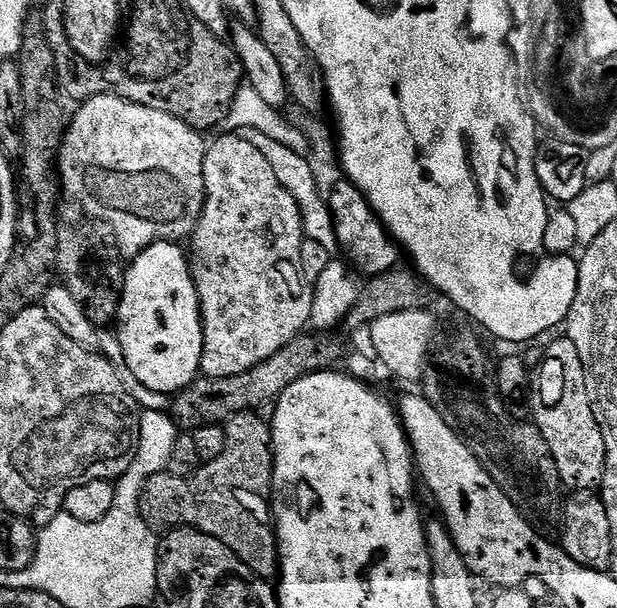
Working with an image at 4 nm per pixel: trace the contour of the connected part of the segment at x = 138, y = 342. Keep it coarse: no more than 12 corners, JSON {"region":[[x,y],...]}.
{"region":[[189,257],[128,262],[115,334],[131,374],[176,395],[198,380]]}

